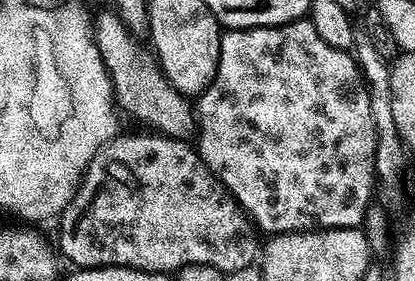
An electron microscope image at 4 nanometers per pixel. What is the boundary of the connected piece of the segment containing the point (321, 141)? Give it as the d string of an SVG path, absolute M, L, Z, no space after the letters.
M300 18L290 20L288 24L275 24L272 28L232 28L224 31L219 37L219 65L217 66L217 74L213 78L213 82L204 92L197 98L197 151L209 166L209 170L217 179L222 180L223 184L231 192L231 196L238 201L239 205L247 211L247 215L251 217L255 226L260 233L278 234L281 232L313 232L324 228L359 228L363 223L363 215L366 208L373 203L371 191L376 191L377 181L375 178L375 128L373 122L373 113L370 109L369 94L367 93L367 82L360 71L356 58L350 51L342 52L333 46L329 46L329 42L325 42L317 34L317 30L313 30L313 22L309 18Z

